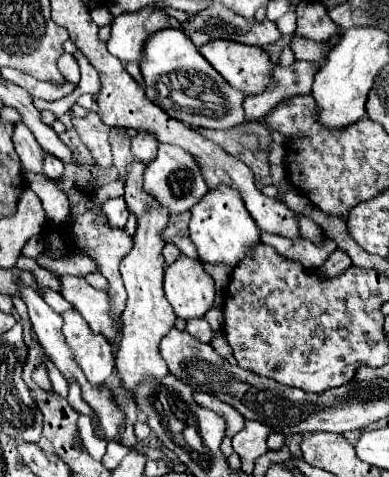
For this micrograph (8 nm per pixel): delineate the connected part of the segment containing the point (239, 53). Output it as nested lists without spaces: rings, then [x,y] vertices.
[[[214,39],[214,41],[208,41],[206,45],[202,45],[198,51],[204,55],[204,59],[222,77],[226,77],[226,81],[230,81],[230,85],[236,85],[236,89],[242,89],[246,95],[262,93],[268,85],[272,85],[272,69],[274,69],[274,63],[270,61],[268,53],[262,47],[244,45],[244,43],[226,41],[226,39]]]

